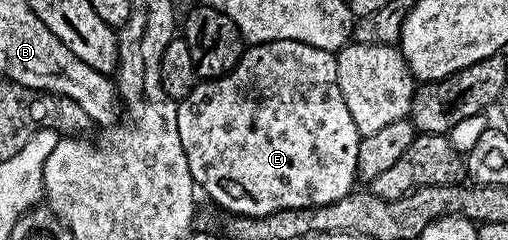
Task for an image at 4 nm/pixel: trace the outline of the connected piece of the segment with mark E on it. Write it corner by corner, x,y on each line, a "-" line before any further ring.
276,39
270,43
250,46
235,65
235,69
231,69
231,73
218,79
198,82
197,87
191,89
188,97
178,102
177,120
179,121
179,141
183,141
183,153
187,153
187,165
191,169
194,184
200,190
202,187
219,206
229,211
227,213
232,216
263,217
271,213
279,213
283,209
318,207
327,205
331,201
339,201
339,197
348,195
354,190
361,136
357,134
355,121
351,121
351,113
347,110
347,104
343,102
343,93
339,93
337,56
332,51
324,51
290,39

